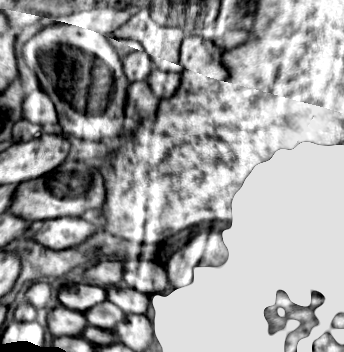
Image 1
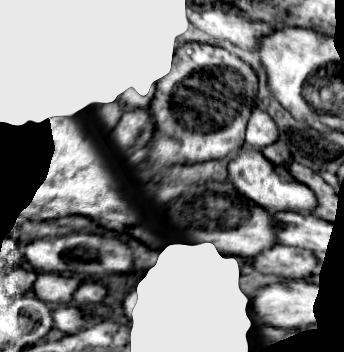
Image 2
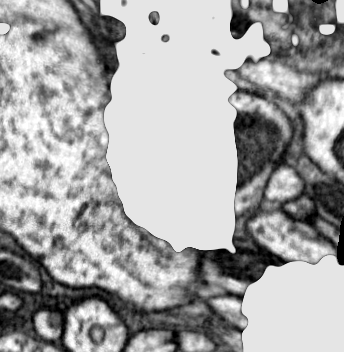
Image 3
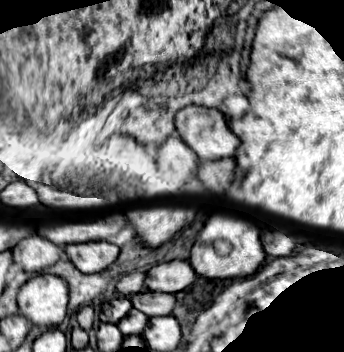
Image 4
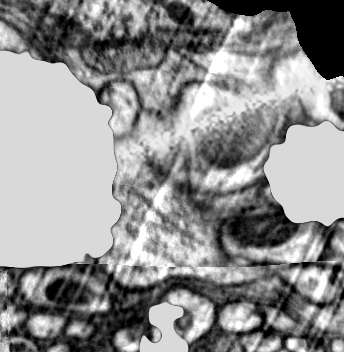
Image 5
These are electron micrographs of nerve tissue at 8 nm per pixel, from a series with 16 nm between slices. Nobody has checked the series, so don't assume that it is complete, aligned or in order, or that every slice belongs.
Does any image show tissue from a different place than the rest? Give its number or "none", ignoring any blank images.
none

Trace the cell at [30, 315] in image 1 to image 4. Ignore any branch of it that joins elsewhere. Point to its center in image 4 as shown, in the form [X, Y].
[78, 338]

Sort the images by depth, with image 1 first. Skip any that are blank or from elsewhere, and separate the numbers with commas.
1, 5, 3, 2, 4

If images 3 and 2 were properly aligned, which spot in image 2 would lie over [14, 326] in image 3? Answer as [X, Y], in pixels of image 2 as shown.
[101, 318]

